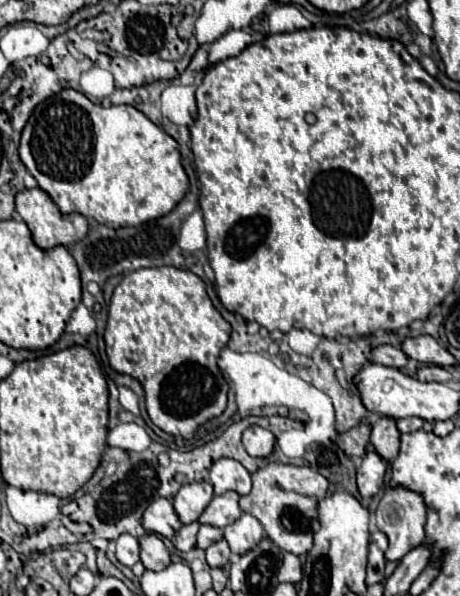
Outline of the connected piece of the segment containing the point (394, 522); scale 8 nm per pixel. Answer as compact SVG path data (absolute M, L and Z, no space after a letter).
M390 486L384 490L384 496L376 510L376 524L390 540L390 546L386 550L386 560L400 560L406 552L410 552L410 548L416 548L418 544L424 542L426 516L428 516L428 508L422 494L404 486L396 486L396 488Z

